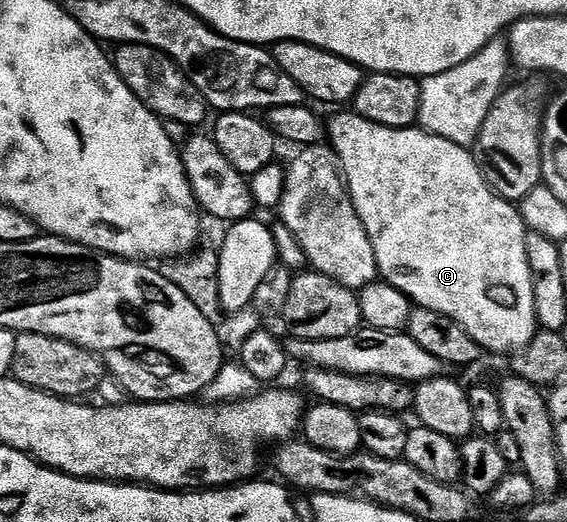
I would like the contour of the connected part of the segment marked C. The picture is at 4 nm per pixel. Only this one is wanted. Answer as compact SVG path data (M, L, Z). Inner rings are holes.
M353 113L338 115L334 120L329 120L328 143L338 155L340 170L345 178L346 187L350 191L350 200L352 205L356 205L356 213L360 213L360 221L372 241L379 276L396 289L403 291L411 304L427 307L436 313L444 313L444 317L452 317L457 323L464 325L464 329L468 329L468 337L472 337L472 341L480 344L483 352L513 353L522 347L527 347L534 334L540 330L536 317L536 305L532 297L532 273L528 269L528 253L524 249L524 237L528 228L522 219L521 210L511 200L501 199L486 184L483 168L478 168L477 161L470 156L471 152L444 137L430 135L417 126L385 127Z

